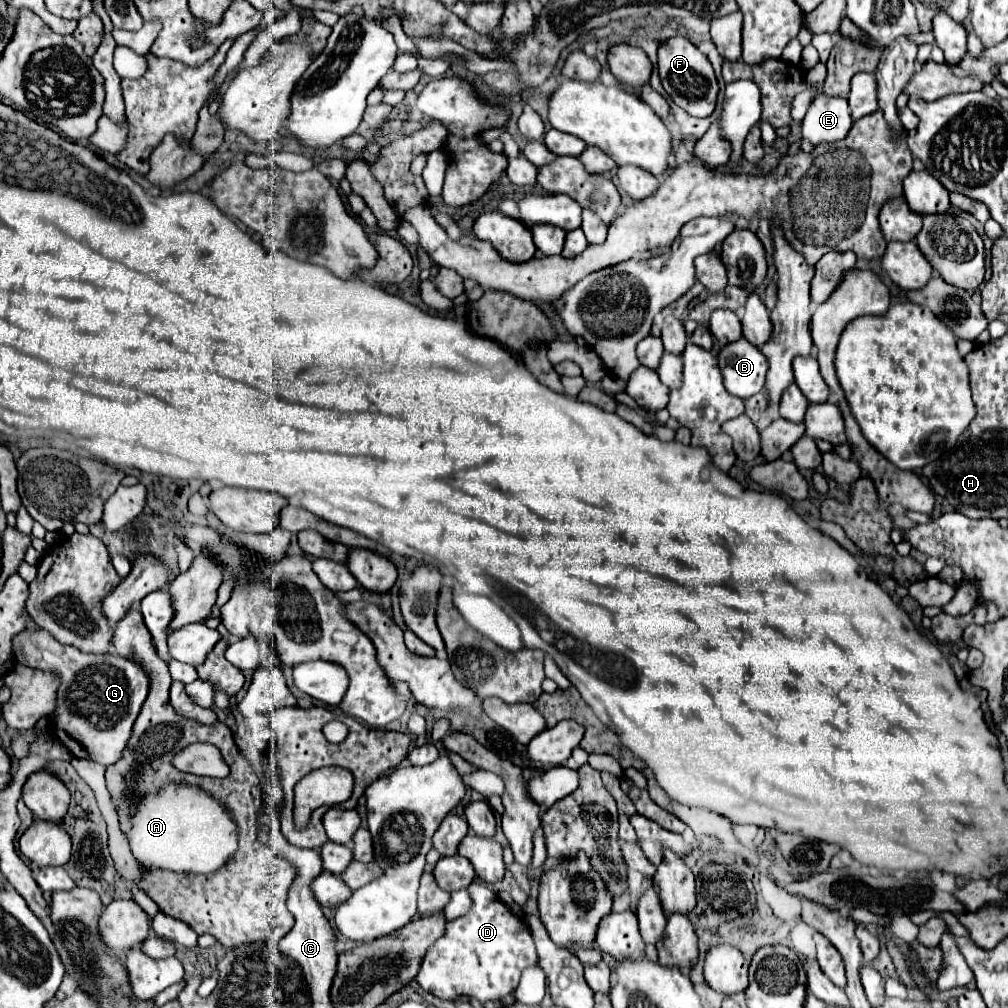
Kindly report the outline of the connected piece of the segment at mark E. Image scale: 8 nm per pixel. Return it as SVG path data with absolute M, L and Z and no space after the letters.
M819 94L801 122L801 138L813 146L833 144L847 138L851 124L851 110L845 98Z

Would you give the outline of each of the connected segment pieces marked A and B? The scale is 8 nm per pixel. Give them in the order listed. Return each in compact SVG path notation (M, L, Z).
M167 786L159 798L147 798L147 802L137 806L131 822L133 828L127 840L141 866L209 874L223 866L237 850L237 830L231 814L219 802L211 802L203 790L191 790L189 786Z
M741 338L737 342L721 346L717 352L719 368L725 378L725 388L733 396L749 398L763 390L767 374L767 358L749 340Z

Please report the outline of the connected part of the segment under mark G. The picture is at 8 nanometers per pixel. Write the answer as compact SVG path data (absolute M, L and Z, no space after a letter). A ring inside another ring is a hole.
M39 630L39 634L17 634L13 640L13 650L17 654L21 650L23 658L27 658L27 666L51 672L59 678L57 706L53 710L57 740L73 756L75 750L79 752L81 748L83 756L97 764L115 764L131 736L133 722L149 696L151 678L143 666L119 654L87 654L75 646L59 644L45 630ZM75 742L79 748L75 748Z

